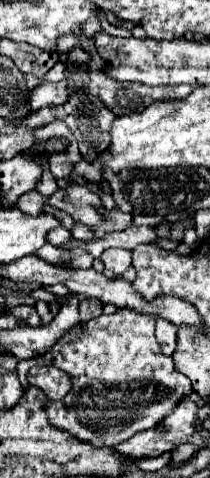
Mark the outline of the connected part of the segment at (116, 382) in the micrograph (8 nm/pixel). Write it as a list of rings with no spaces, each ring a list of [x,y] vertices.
[[[119,308],[111,316],[103,314],[89,322],[79,322],[49,352],[17,364],[21,386],[27,388],[27,372],[31,366],[51,364],[65,370],[73,376],[73,390],[63,400],[47,402],[49,422],[93,446],[115,446],[139,430],[157,426],[191,390],[189,378],[175,368],[171,356],[161,352],[153,330],[153,314],[141,314],[129,308]]]

